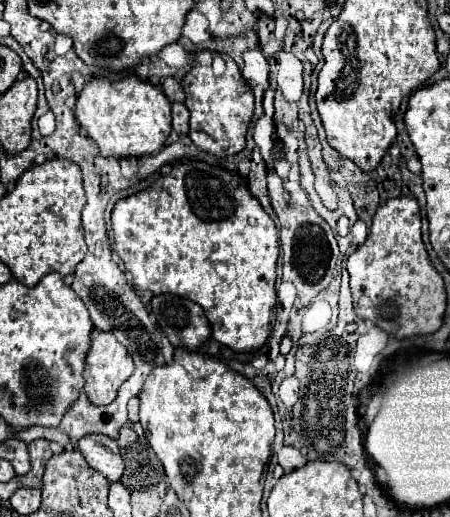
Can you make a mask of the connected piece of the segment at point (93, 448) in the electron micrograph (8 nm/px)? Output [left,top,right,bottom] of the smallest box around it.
[79,434,123,482]

